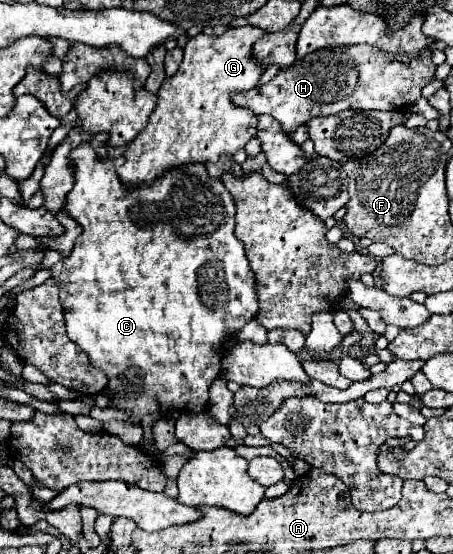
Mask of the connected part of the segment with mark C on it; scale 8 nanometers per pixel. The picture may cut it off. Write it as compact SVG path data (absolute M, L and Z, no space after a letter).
M82 142L74 150L70 150L68 160L74 166L74 188L66 196L64 212L74 218L82 226L82 234L76 240L72 256L56 262L50 272L52 278L58 280L60 302L64 308L68 338L76 342L88 356L92 366L104 370L108 374L108 390L116 392L112 406L132 412L140 422L144 414L166 414L168 408L190 408L194 412L204 412L208 408L208 388L212 380L220 374L220 364L224 356L224 338L228 332L238 332L244 324L248 324L258 312L258 298L254 292L254 272L250 272L248 258L244 254L244 244L234 236L236 226L236 204L230 192L224 188L222 180L214 180L206 172L206 164L182 164L182 168L170 168L154 180L154 184L122 184L114 166L125 163L125 158L104 158L100 160L92 150L90 142Z

